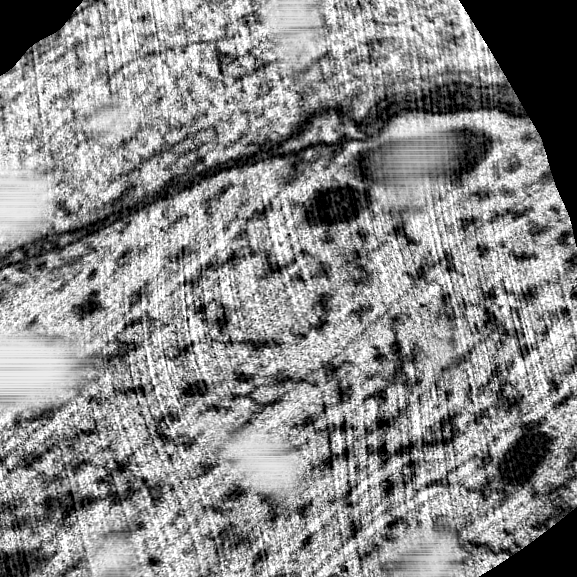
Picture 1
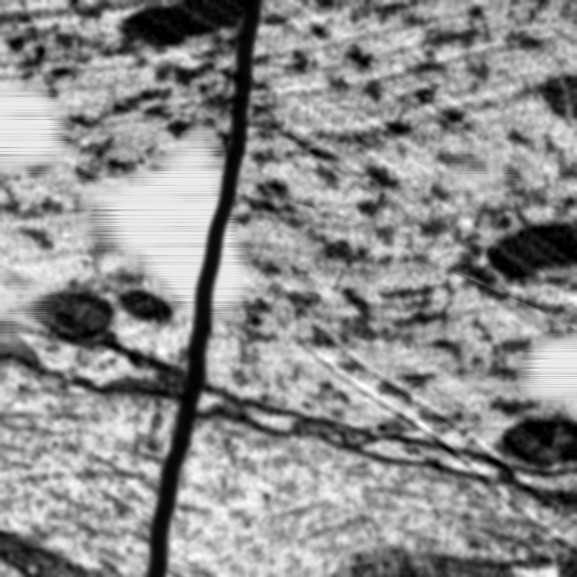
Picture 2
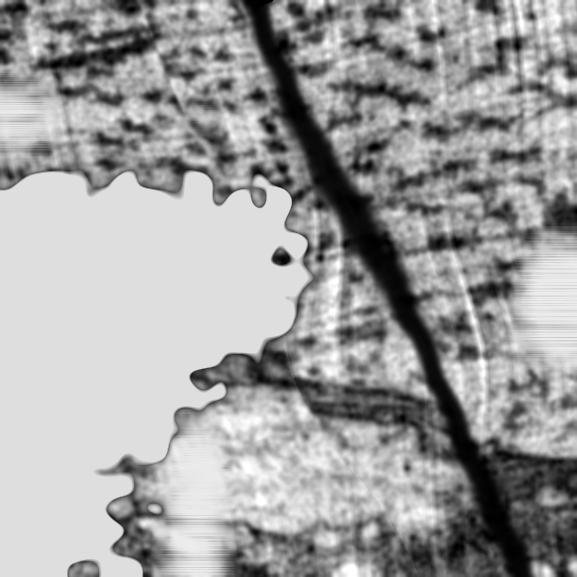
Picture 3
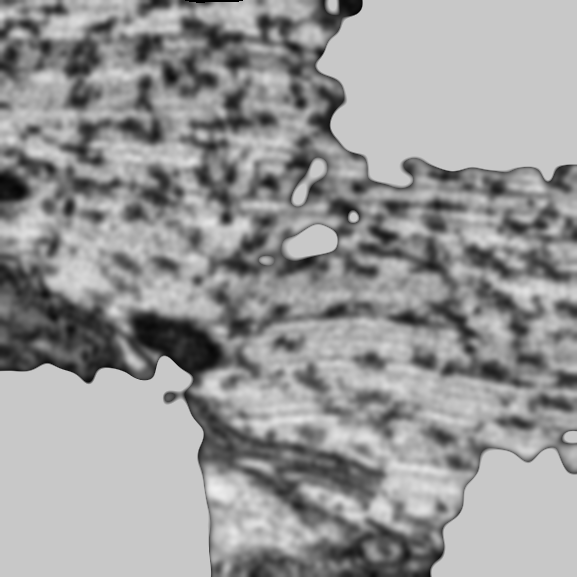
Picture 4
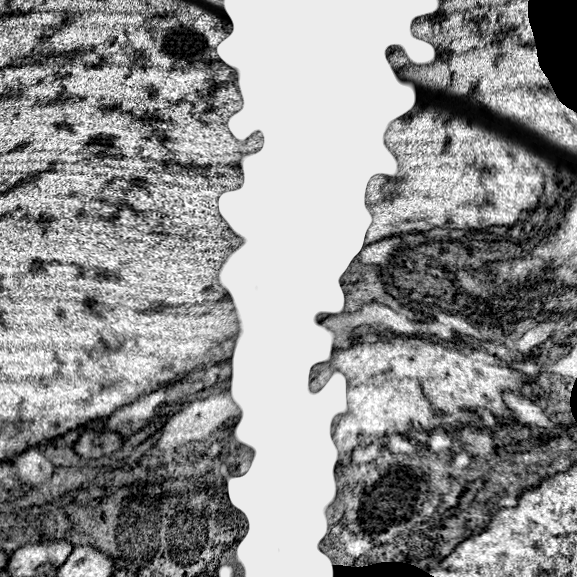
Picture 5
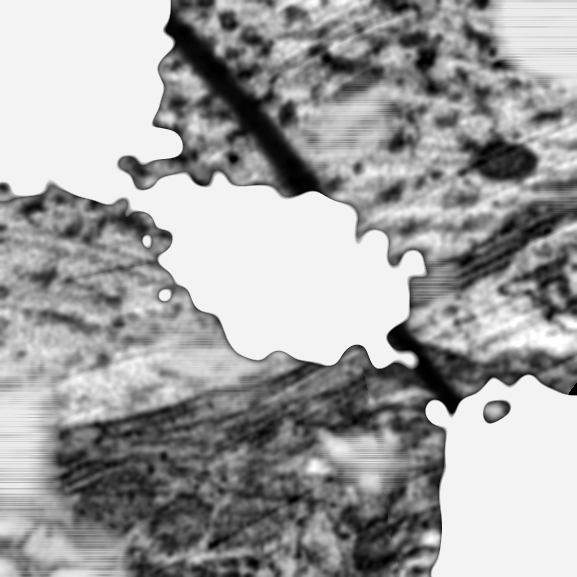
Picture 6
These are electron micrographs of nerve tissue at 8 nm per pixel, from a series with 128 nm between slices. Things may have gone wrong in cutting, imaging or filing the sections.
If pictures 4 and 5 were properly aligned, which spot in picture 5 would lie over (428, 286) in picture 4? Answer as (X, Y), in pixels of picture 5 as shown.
(80, 181)

